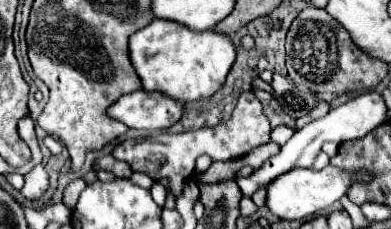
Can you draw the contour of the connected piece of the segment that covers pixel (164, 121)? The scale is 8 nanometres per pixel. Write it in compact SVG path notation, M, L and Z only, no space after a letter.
M145 90L125 94L107 108L107 114L113 120L119 120L127 128L137 130L165 130L181 118L181 112L183 104Z

